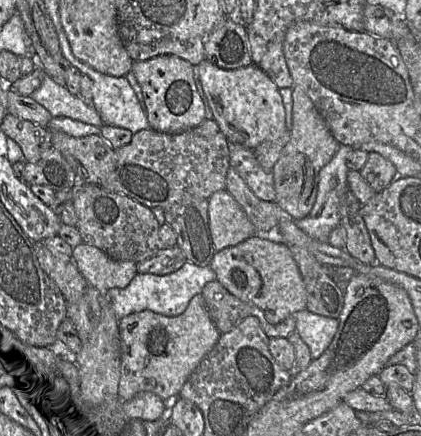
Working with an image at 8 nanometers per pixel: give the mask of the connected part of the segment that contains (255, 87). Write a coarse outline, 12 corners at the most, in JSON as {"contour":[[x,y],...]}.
{"contour":[[255,64],[200,80],[229,143],[254,150],[286,130],[279,88]]}

